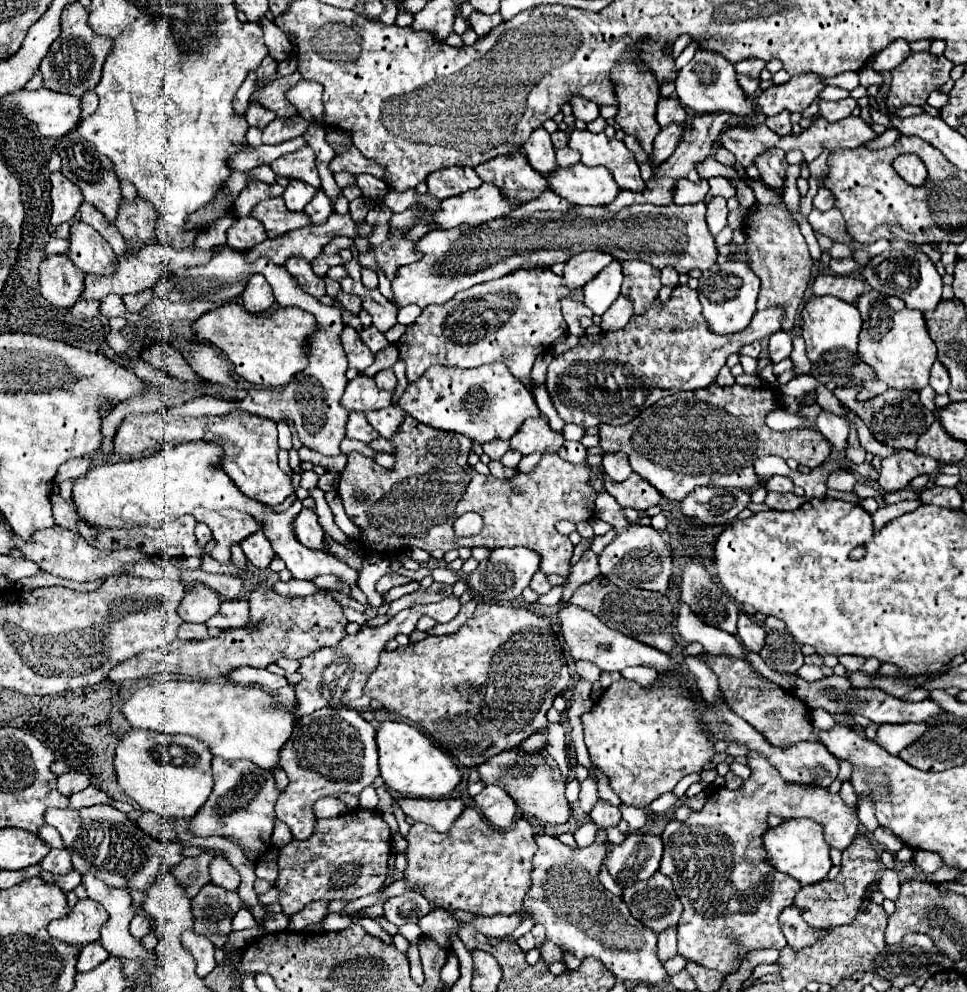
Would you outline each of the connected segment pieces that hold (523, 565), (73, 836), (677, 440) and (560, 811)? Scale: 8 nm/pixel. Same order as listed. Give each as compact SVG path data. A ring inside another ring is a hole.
M497 548L491 552L491 556L483 562L479 562L477 570L473 574L469 574L467 584L473 590L477 600L489 600L493 604L505 604L511 602L515 598L521 596L521 592L529 586L531 578L535 572L539 572L539 564L541 564L541 556L535 550L529 548Z
M93 806L93 808L49 808L45 812L45 822L55 826L65 842L67 852L71 854L73 868L83 874L91 872L109 886L139 890L143 892L151 882L155 872L173 868L181 862L181 844L157 844L151 836L145 836L127 816L111 806Z
M769 384L759 386L719 386L681 392L661 398L625 426L599 428L603 452L625 452L631 468L669 500L683 500L697 486L733 486L751 490L759 486L753 462L759 456L779 456L797 460L801 466L817 468L829 454L829 442L813 430L775 432L765 424L765 416L781 406L777 390Z
M523 750L501 752L491 760L487 760L485 764L481 764L479 774L485 784L501 786L505 792L509 792L509 796L513 796L513 800L521 810L525 810L527 814L535 816L541 822L565 824L571 816L571 806L565 798L565 780L561 776L561 770L555 764L555 760L543 752L535 754Z

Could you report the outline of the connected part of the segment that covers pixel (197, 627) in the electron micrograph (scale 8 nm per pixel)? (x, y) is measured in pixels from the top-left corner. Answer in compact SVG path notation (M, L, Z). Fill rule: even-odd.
M183 622L179 626L179 638L181 640L203 640L207 638L207 626L205 624L191 624L191 622Z

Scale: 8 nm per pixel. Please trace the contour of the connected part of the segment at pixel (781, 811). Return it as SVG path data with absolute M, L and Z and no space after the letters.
M753 752L747 754L747 760L749 760L751 776L749 776L749 780L743 782L743 786L739 786L739 790L730 790L726 788L726 786L718 788L709 796L709 800L707 800L707 804L703 806L701 812L692 812L691 816L689 816L685 822L671 820L671 822L667 824L667 828L665 828L665 834L661 834L663 844L665 844L665 852L663 852L663 860L661 860L659 872L671 878L673 888L675 888L675 892L677 892L677 896L679 896L683 908L685 908L685 910L683 910L683 916L681 916L681 920L679 920L679 930L677 930L677 938L679 938L679 948L677 948L677 952L679 952L683 958L687 958L687 960L693 960L695 964L701 964L701 966L705 966L707 970L717 970L717 972L721 972L721 974L737 972L737 968L739 968L739 964L741 964L741 960L745 958L747 952L767 950L767 948L783 950L785 944L787 944L787 940L785 940L785 936L783 936L783 932L781 932L781 926L779 926L779 914L783 912L783 908L787 908L787 906L793 904L793 898L795 898L795 894L797 894L797 890L799 890L801 886L787 886L787 884L785 884L785 874L779 872L777 868L769 868L769 860L765 860L765 856L763 856L763 848L761 848L761 846L763 846L763 834L769 830L769 824L767 824L769 814L773 814L773 816L783 816L783 818L801 818L801 816L803 816L803 818L817 820L817 822L825 828L825 840L827 840L827 844L833 846L833 848L839 848L839 850L845 850L845 848L853 842L853 838L855 838L855 834L857 834L857 828L859 828L857 810L847 808L847 806L843 804L843 800L841 800L839 794L829 794L825 788L807 788L807 786L799 786L799 784L785 784L785 782L781 780L781 776L777 776L777 770L775 770L763 756L757 756L757 754L753 754Z

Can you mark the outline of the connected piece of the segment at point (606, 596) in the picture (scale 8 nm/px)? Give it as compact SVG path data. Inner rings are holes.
M599 576L597 580L591 580L579 586L571 598L571 604L593 612L609 628L615 628L621 634L631 636L639 642L645 642L665 654L669 654L673 648L675 610L673 610L673 604L667 600L667 596L659 592L639 590L639 588L623 590L623 588L617 588L613 582L609 582L605 576Z

